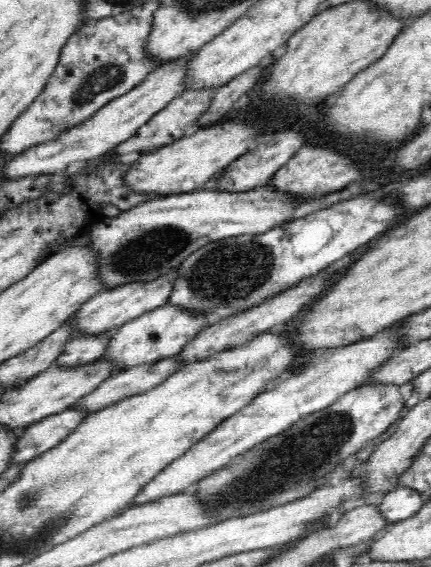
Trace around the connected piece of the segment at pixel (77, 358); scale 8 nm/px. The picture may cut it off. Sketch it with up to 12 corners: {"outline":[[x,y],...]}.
{"outline":[[111,332],[73,337],[58,366],[93,363],[103,356]]}

